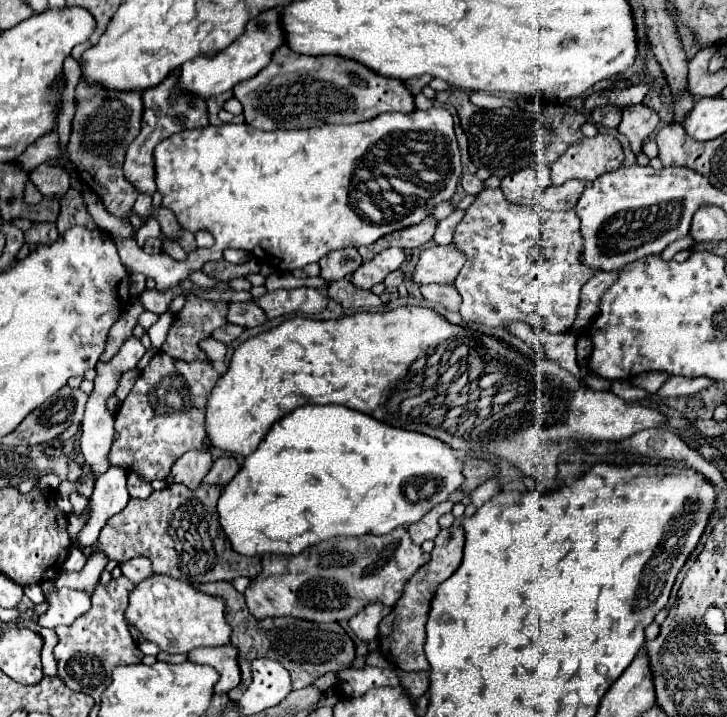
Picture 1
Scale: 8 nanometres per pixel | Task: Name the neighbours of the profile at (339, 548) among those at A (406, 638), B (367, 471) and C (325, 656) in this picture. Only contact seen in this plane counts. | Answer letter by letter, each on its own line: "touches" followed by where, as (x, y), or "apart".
A: touches (411, 577)
B: touches (331, 538)
C: touches (282, 616)

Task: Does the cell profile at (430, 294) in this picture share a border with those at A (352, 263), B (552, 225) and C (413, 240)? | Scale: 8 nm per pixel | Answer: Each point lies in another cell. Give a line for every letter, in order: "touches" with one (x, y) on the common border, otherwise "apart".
A: apart
B: touches (459, 295)
C: apart

